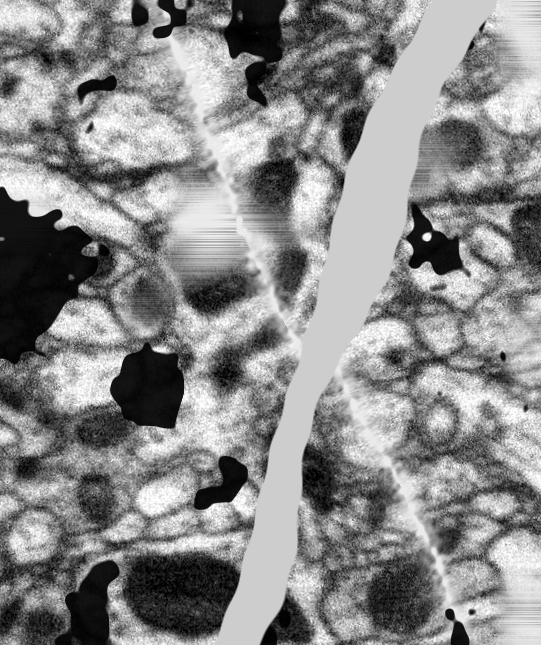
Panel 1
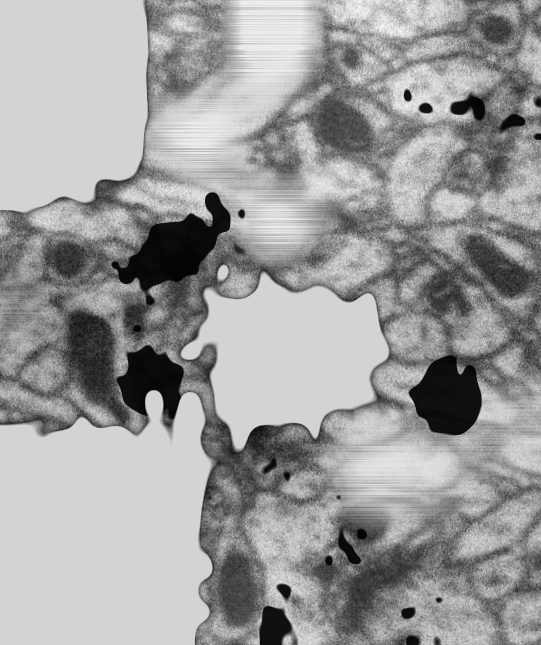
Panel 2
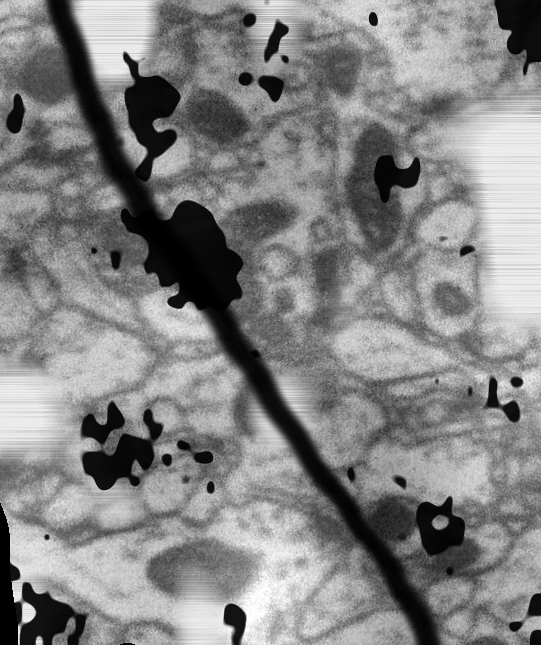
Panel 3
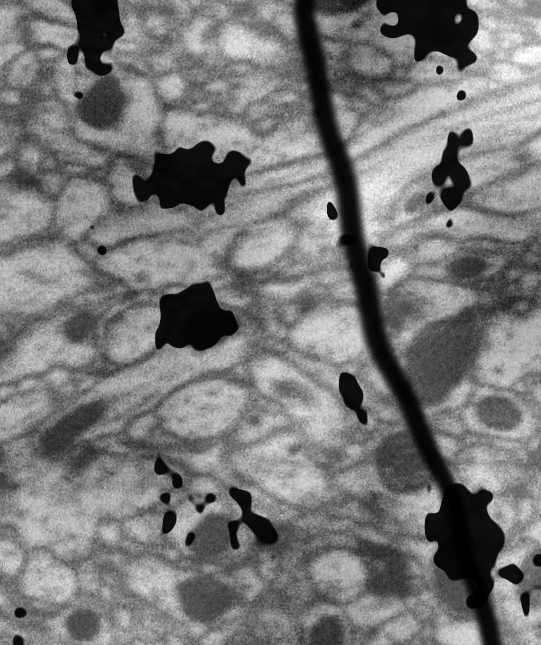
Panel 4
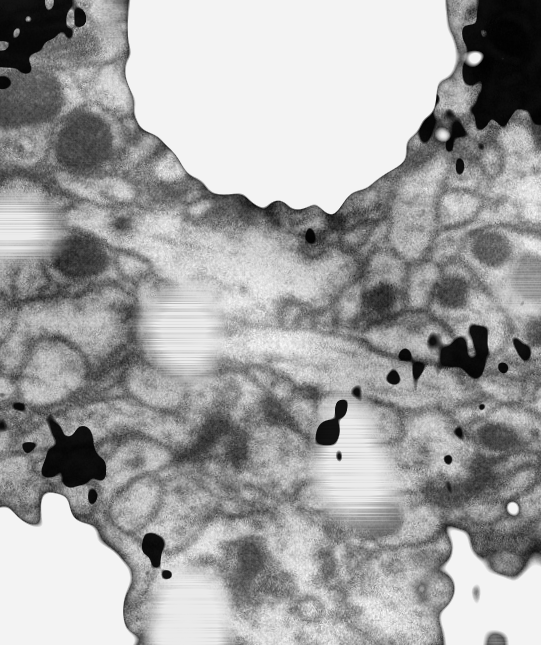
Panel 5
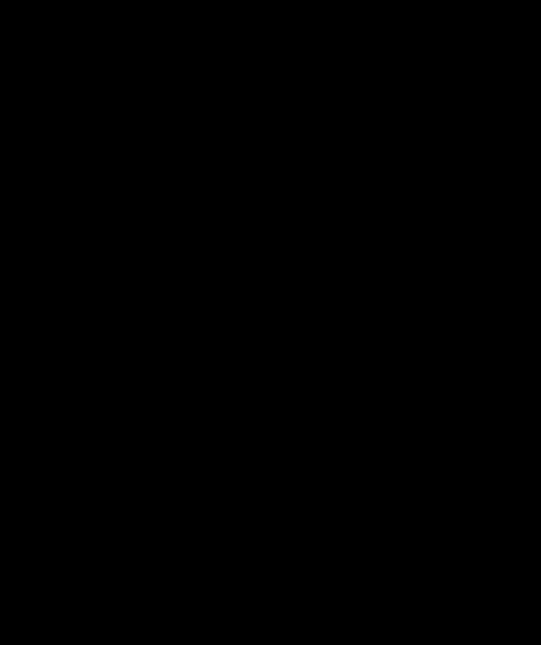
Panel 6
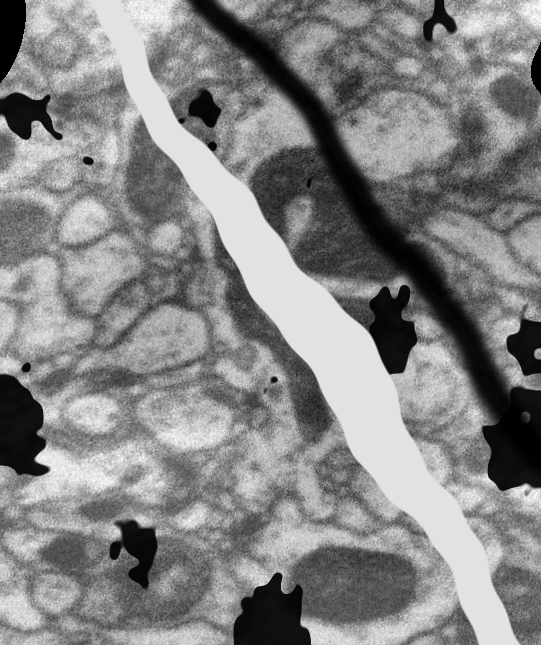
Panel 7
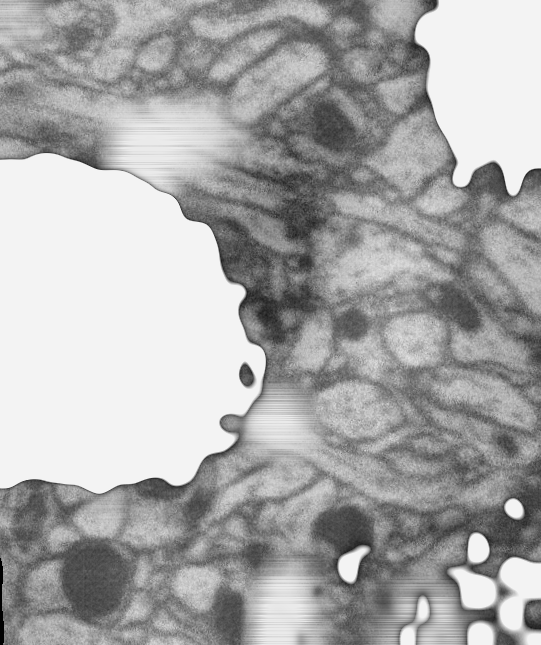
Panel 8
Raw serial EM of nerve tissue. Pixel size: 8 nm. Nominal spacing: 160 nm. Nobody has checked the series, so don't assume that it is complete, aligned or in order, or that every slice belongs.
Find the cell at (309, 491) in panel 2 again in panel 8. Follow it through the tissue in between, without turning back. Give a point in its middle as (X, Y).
(284, 476)

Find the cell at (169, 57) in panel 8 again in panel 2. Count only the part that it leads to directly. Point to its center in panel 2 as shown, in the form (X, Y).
(154, 45)

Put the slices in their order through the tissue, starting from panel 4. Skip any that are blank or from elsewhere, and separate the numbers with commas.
4, 8, 2, 5, 3, 7, 1

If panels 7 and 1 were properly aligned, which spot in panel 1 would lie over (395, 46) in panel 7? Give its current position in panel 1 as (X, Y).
(121, 41)

